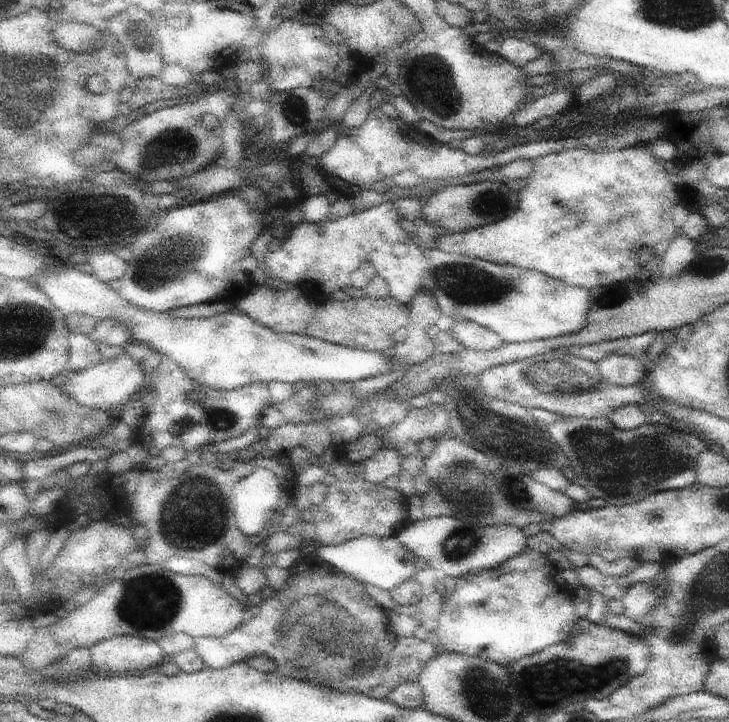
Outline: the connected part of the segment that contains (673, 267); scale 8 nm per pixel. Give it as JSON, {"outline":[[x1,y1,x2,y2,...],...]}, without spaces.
{"outline":[[678,234,668,250,664,254,664,260,662,260,661,274,664,274,667,278,674,278,678,272,684,274,694,262,696,262,698,254,696,254,696,244,692,240,682,234]]}

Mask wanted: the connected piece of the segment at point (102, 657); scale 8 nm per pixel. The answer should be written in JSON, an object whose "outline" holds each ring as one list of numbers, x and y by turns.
{"outline":[[119,635,91,647,93,665,122,674,141,674,158,669,166,657,160,644,131,635]]}

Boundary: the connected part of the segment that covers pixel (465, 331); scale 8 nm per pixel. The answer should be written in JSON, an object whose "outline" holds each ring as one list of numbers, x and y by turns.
{"outline":[[456,320,450,330,464,347,476,351,490,351,501,348,505,342,492,330,479,326,476,322]]}

